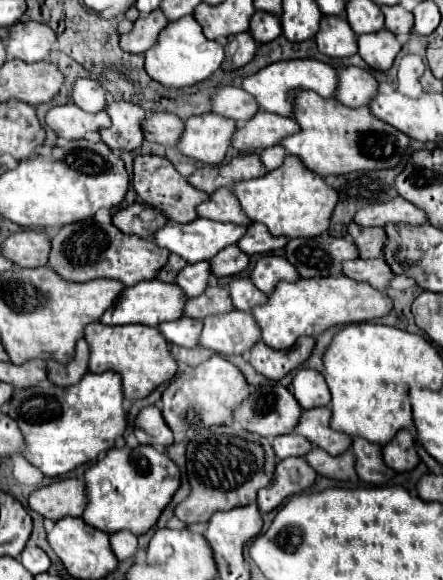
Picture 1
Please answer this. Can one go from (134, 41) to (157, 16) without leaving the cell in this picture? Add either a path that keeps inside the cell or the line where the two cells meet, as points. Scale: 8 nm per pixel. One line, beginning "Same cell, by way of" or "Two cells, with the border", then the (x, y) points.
Same cell, by way of (159, 25)

